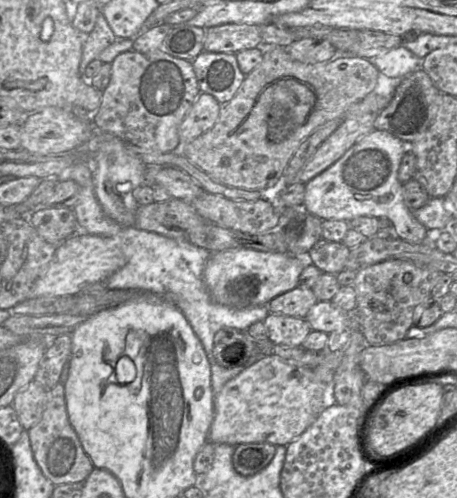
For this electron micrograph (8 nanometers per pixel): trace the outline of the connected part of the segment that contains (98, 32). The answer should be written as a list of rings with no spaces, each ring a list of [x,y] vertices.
[[[100,13],[94,29],[84,36],[79,73],[84,78],[87,65],[97,59],[100,53],[117,40],[105,17]]]

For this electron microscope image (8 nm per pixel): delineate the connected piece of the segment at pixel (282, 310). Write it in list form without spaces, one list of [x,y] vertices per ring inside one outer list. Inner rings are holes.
[[[299,286],[273,298],[268,304],[269,313],[305,318],[318,302],[312,289]]]

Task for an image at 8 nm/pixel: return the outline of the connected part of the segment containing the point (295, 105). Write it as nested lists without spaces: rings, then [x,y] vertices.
[[[263,47],[262,61],[245,78],[234,97],[223,104],[212,128],[183,144],[180,152],[212,180],[234,188],[269,193],[284,175],[290,159],[316,129],[341,118],[353,103],[377,86],[379,70],[369,59],[338,52],[328,61],[305,64],[293,59],[287,47]]]

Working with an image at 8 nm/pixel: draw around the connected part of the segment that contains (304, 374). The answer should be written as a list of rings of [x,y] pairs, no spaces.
[[[267,355],[256,361],[254,364],[246,368],[236,377],[230,379],[221,389],[219,393],[214,395],[214,419],[208,431],[208,441],[213,444],[230,444],[237,446],[243,443],[270,443],[274,446],[287,446],[290,442],[298,438],[317,418],[321,411],[335,403],[330,398],[330,386],[318,380],[313,370],[308,367],[296,366],[286,360],[281,359],[277,355]]]

